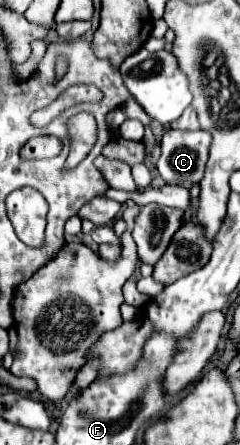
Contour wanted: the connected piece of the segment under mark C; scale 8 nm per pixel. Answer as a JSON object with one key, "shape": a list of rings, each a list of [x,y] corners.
{"shape":[[[167,129],[161,137],[161,157],[157,169],[167,183],[191,187],[205,173],[211,137],[203,131],[173,131]]]}

